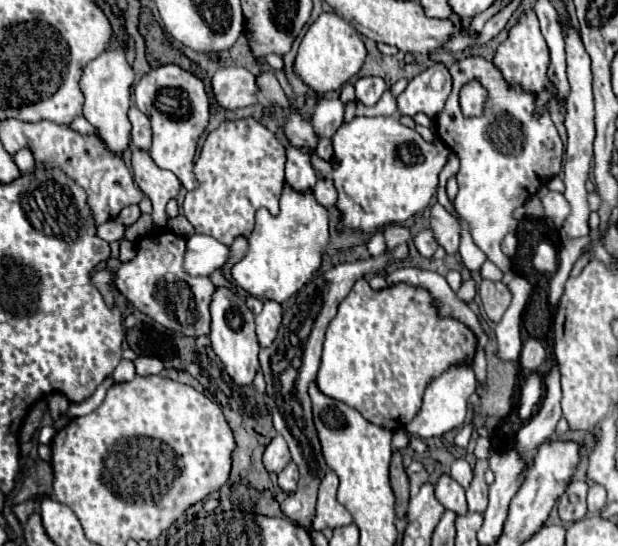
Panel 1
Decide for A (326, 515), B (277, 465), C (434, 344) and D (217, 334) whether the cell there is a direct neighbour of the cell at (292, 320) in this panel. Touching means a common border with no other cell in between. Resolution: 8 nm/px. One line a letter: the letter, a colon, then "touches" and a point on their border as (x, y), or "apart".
A: touches (316, 500)
B: touches (287, 445)
C: touches (329, 323)
D: touches (258, 359)

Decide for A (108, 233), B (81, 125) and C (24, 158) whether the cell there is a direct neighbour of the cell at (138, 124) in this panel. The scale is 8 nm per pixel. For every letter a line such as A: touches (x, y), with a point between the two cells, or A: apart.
A: apart
B: apart
C: apart

